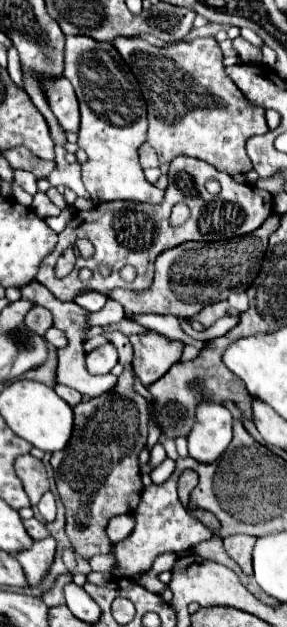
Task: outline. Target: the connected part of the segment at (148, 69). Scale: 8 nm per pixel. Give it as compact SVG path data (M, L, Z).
M116 37L112 45L128 63L128 67L132 69L132 73L140 83L142 95L148 105L148 141L146 143L158 153L162 173L168 173L172 159L178 155L202 159L214 165L220 173L228 173L228 175L248 173L252 169L252 163L244 151L244 145L252 135L268 133L264 109L250 105L244 93L234 85L234 81L230 81L222 65L222 51L214 37L176 43L172 47L154 47L140 37L138 39Z

